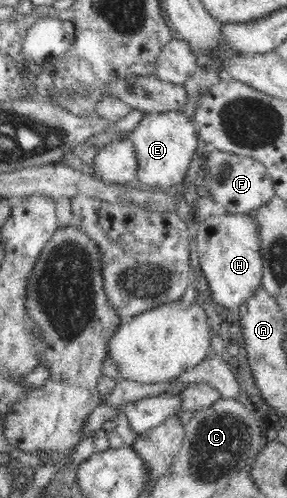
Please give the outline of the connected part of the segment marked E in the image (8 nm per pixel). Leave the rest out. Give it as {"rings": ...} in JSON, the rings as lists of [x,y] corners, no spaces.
{"rings":[[[183,110],[147,112],[129,135],[137,157],[138,179],[145,186],[160,188],[180,187],[184,183],[192,155],[196,151],[198,131],[194,119],[189,119]]]}

